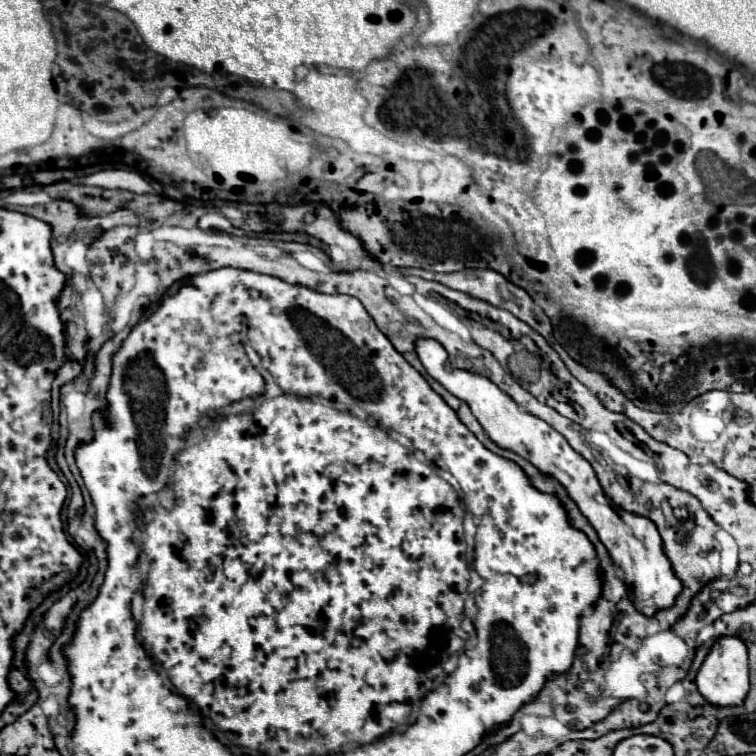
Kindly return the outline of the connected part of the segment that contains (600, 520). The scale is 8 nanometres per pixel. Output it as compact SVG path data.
M419 338L415 342L415 352L429 372L439 384L443 384L451 394L461 398L469 404L473 416L479 420L487 436L501 448L513 450L519 456L531 460L541 472L557 478L569 496L577 502L579 510L589 518L593 528L597 530L601 542L607 546L613 562L621 568L628 593L632 598L635 608L645 616L655 616L659 610L667 610L675 604L675 598L683 590L683 582L675 576L675 570L669 558L663 552L663 540L653 520L641 514L627 512L615 506L603 492L593 466L571 448L563 434L551 428L545 420L525 412L519 404L507 396L497 384L489 378L479 376L469 370L451 370L449 356L445 348L433 338Z

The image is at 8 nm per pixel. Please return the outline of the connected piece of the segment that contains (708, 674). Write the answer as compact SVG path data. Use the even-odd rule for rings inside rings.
M723 636L715 642L709 656L705 658L701 670L697 672L695 684L701 696L713 706L741 706L749 692L749 664L747 664L747 648L739 638Z

